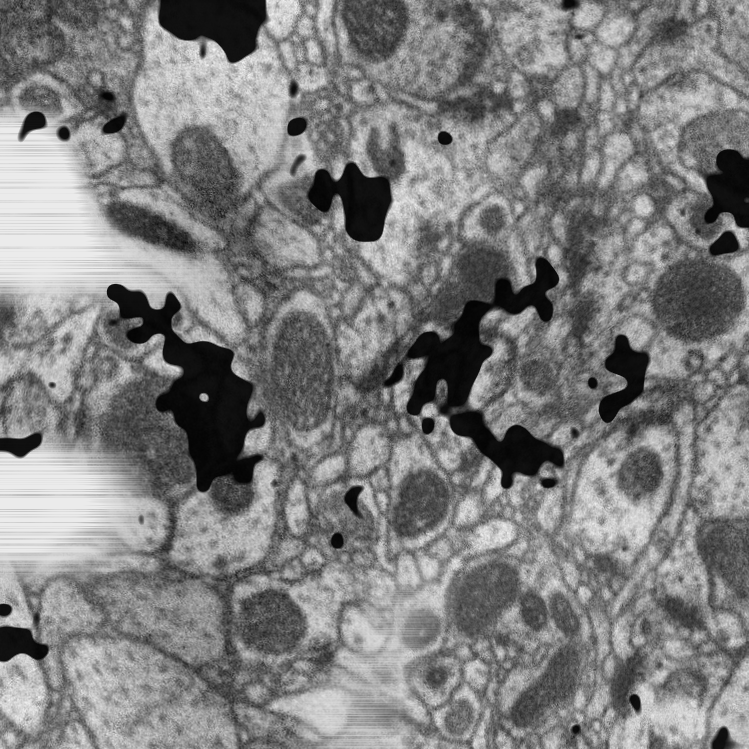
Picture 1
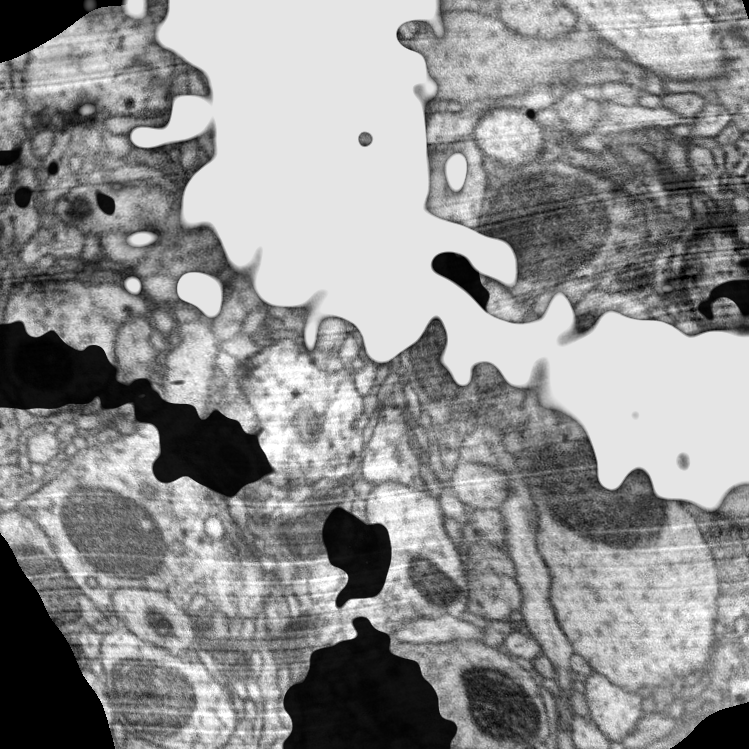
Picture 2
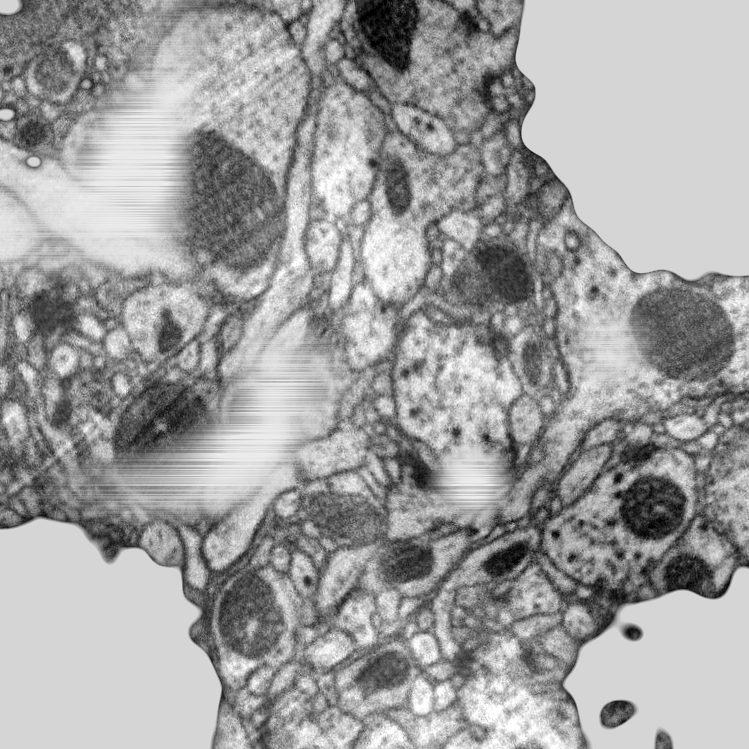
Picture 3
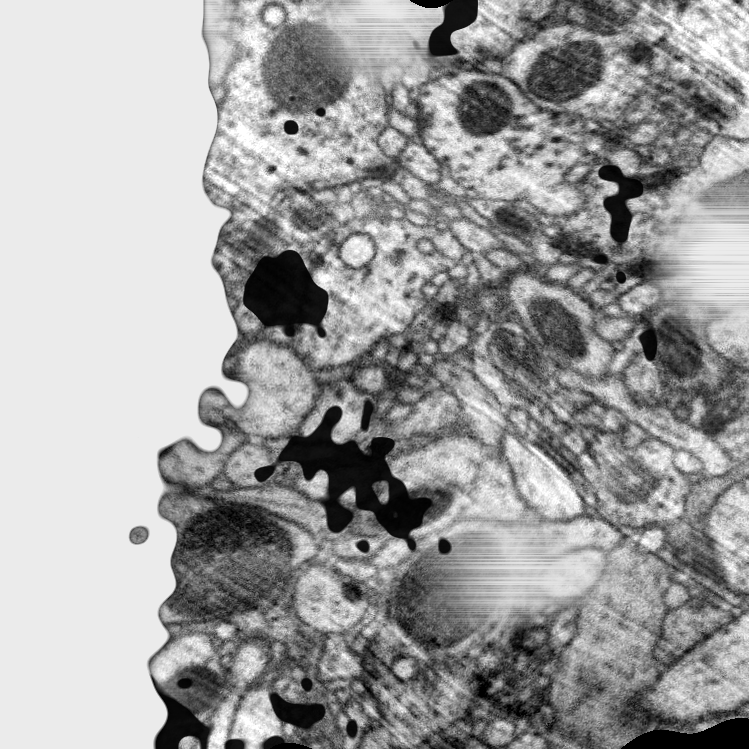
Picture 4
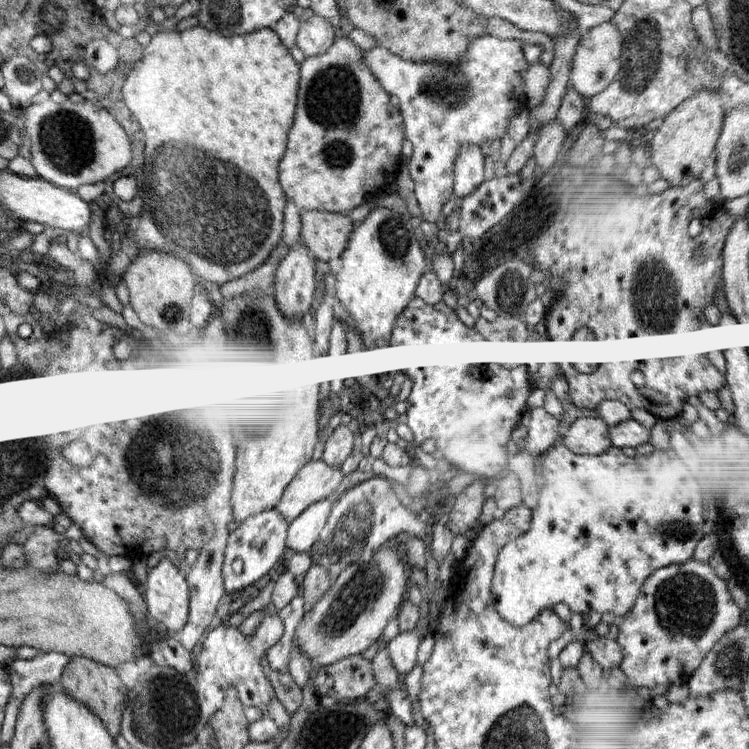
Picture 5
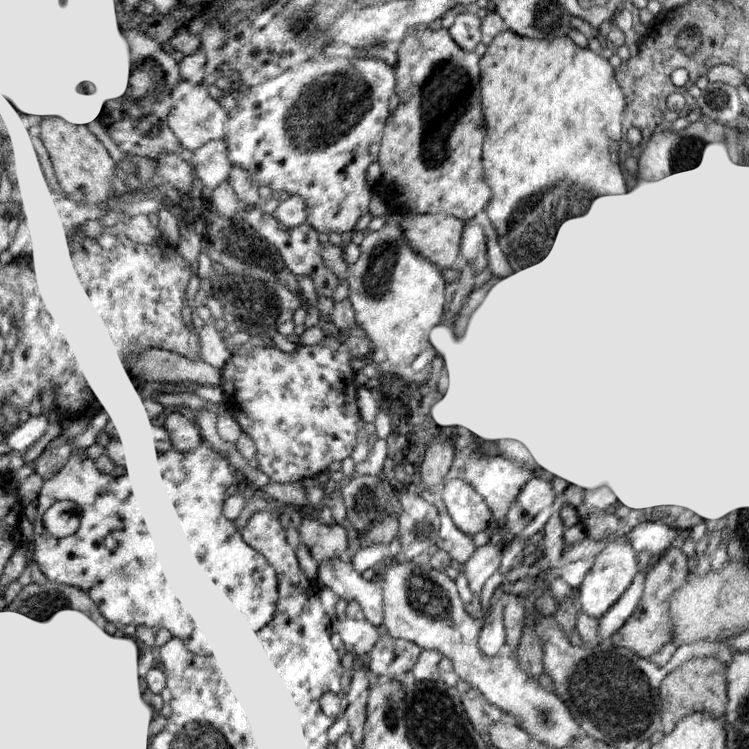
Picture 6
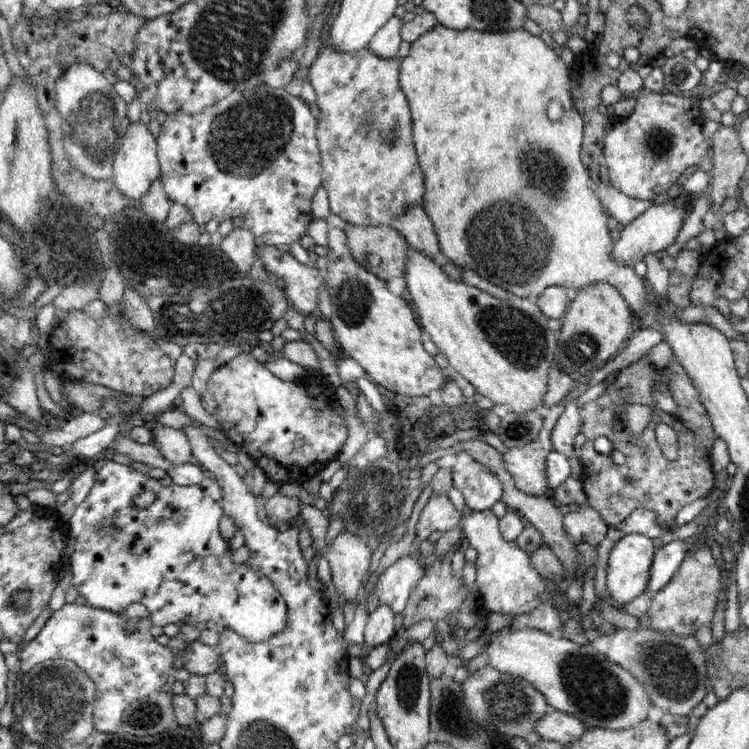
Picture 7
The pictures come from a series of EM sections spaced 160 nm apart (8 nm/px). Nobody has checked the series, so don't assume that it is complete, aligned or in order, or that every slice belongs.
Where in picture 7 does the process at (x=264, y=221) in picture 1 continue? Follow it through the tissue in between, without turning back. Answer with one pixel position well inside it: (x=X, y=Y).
(x=381, y=252)

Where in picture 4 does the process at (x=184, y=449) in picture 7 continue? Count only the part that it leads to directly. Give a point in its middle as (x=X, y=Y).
(x=417, y=159)

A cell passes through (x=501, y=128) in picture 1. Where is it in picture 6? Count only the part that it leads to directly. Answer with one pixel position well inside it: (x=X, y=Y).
(x=398, y=304)

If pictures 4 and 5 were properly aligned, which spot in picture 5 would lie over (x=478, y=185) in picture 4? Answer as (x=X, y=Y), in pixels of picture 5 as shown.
(x=556, y=498)

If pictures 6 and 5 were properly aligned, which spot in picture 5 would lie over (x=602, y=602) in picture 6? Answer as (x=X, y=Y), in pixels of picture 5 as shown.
(x=170, y=628)

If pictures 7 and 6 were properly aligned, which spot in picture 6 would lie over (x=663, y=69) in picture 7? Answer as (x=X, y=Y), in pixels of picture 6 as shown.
(x=709, y=94)

